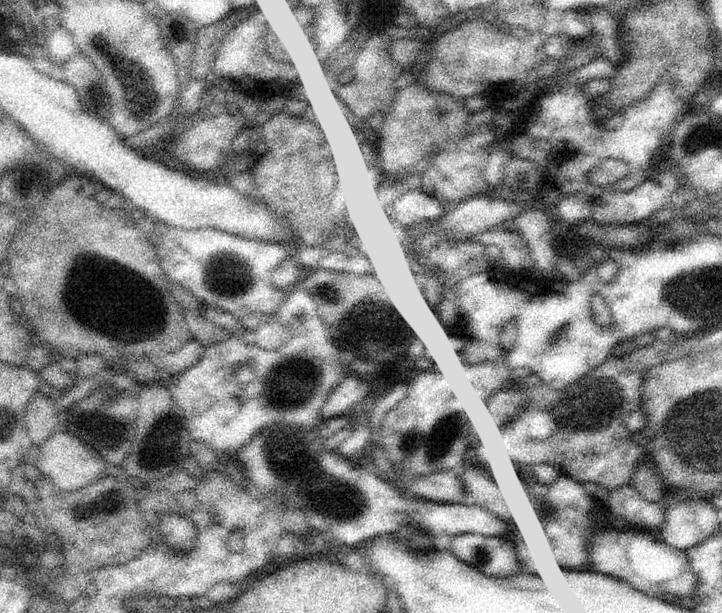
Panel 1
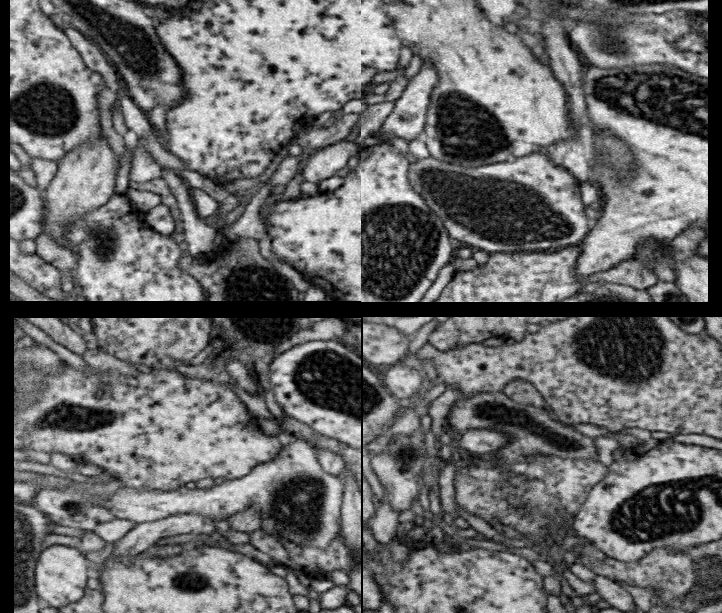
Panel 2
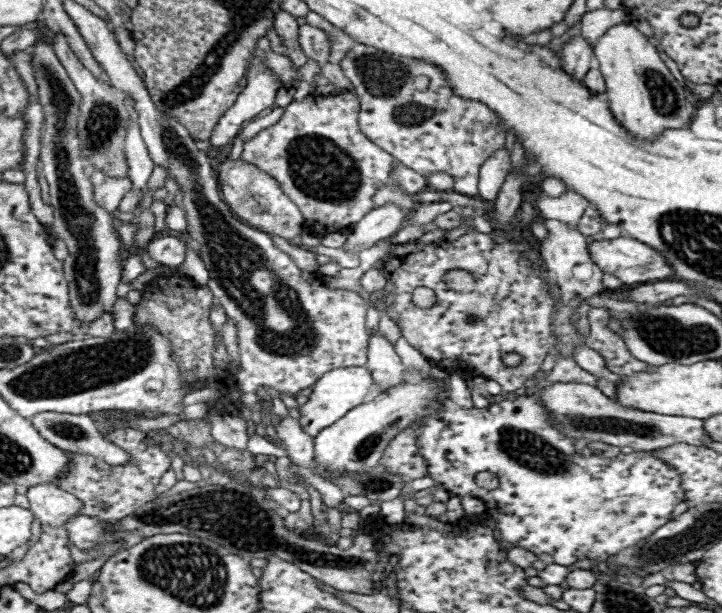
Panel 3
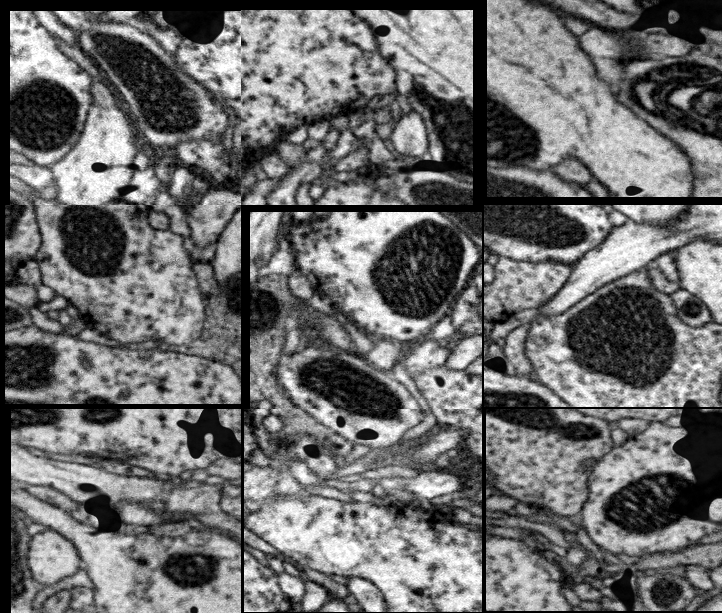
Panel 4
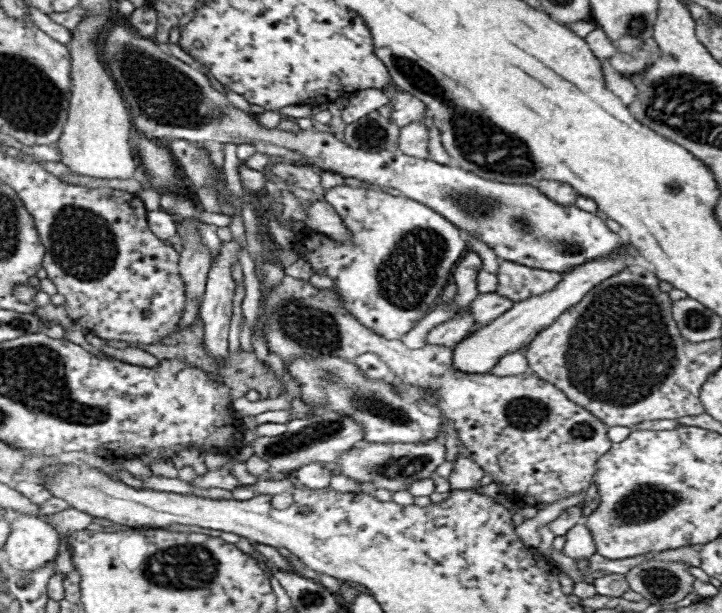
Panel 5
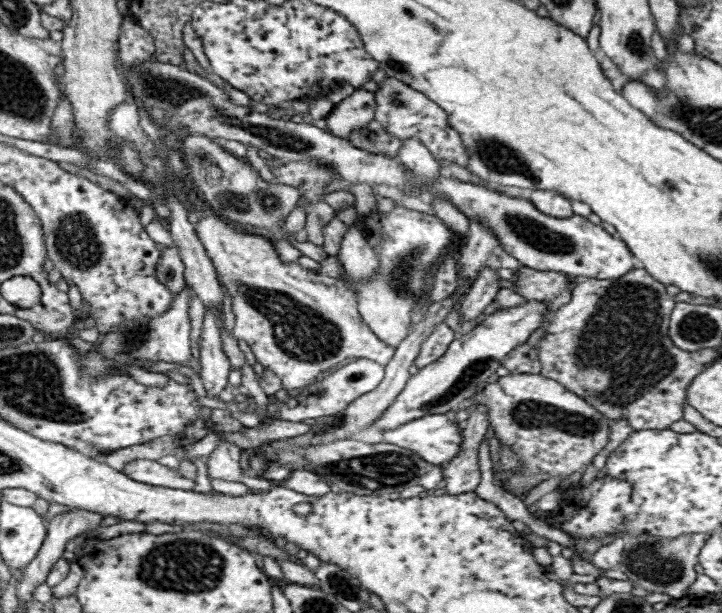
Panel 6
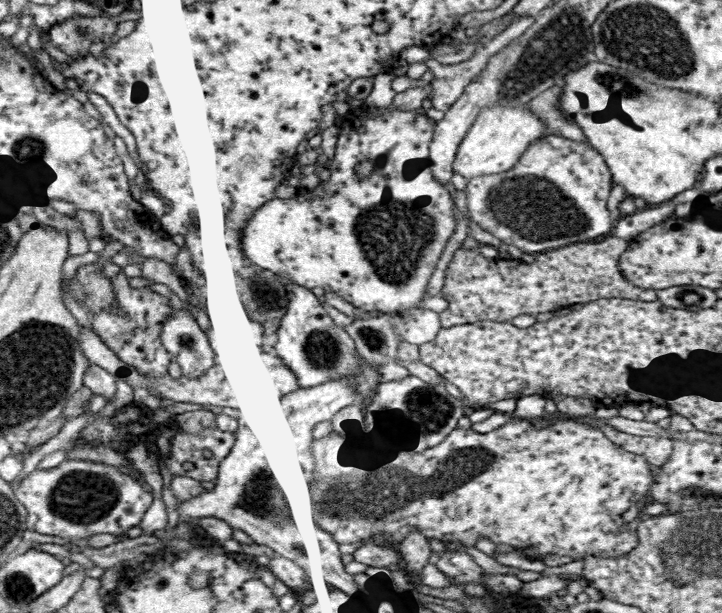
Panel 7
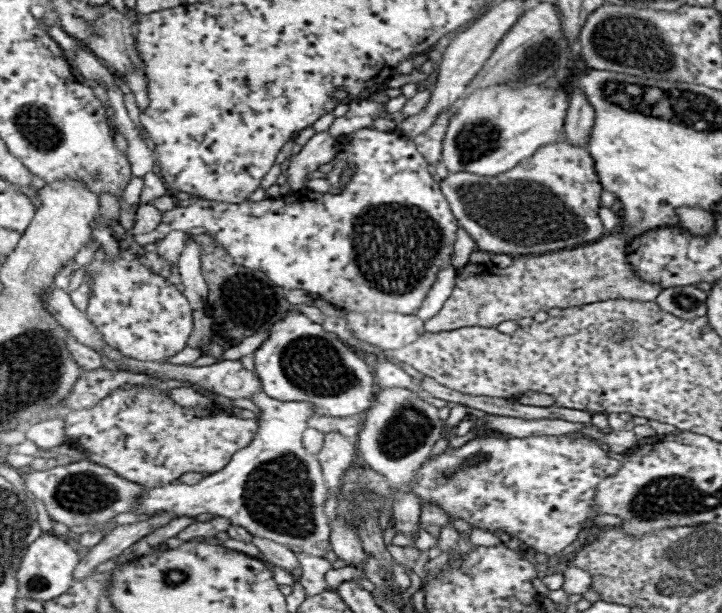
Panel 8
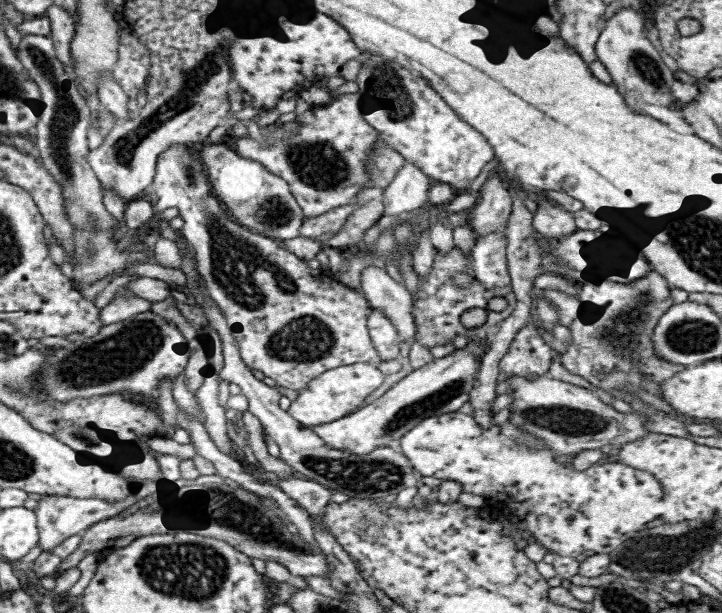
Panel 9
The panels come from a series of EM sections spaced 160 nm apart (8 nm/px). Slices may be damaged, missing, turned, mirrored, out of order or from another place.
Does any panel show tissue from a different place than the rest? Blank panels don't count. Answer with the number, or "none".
1

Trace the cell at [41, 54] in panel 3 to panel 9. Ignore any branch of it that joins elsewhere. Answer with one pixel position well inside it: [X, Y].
[61, 135]

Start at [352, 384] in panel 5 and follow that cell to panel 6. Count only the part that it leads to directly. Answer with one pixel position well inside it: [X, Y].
[436, 441]

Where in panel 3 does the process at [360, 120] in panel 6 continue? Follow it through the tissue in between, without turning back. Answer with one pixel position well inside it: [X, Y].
[328, 169]

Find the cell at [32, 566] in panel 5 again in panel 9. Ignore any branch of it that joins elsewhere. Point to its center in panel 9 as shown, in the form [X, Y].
[15, 534]

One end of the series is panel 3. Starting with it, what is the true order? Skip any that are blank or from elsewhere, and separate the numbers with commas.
3, 9, 6, 5, 4, 2, 8, 7

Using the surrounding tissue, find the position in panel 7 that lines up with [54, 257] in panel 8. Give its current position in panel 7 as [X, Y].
[47, 259]

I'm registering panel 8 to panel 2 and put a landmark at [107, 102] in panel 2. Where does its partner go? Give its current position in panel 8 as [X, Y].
[98, 108]

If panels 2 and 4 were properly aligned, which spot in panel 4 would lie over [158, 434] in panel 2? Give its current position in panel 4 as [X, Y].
[155, 423]

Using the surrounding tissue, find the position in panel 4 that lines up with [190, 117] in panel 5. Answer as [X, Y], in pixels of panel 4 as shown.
[199, 128]

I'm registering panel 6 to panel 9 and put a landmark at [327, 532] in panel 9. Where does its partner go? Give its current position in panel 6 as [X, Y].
[327, 532]

